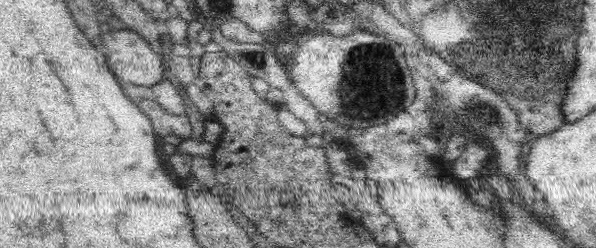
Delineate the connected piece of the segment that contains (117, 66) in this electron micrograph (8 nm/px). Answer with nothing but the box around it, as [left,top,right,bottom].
[104,28,168,87]

